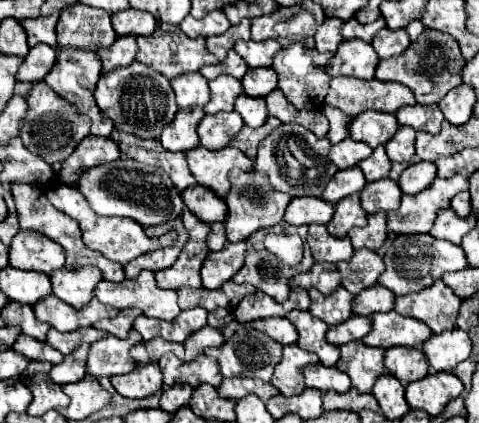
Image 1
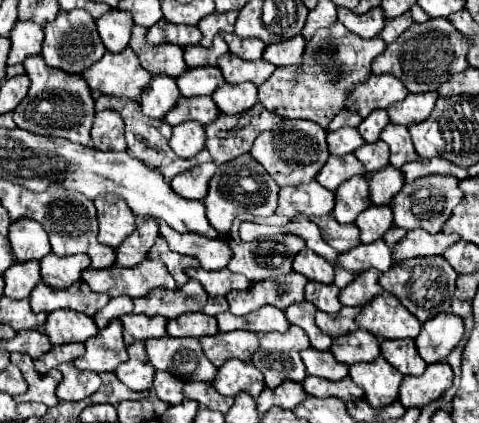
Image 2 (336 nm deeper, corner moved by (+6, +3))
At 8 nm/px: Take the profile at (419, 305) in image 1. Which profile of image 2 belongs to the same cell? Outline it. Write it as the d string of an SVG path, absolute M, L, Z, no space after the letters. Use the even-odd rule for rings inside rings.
M442 256L414 258L414 260L400 262L400 264L392 266L392 270L384 272L380 276L380 286L386 292L394 294L420 322L426 322L426 320L434 318L436 314L450 312L456 278L458 278L458 274L454 272L452 266L448 266L448 262Z

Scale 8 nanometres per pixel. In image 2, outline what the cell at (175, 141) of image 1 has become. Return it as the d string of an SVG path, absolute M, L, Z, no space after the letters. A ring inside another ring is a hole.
M154 76L150 80L150 86L146 86L146 90L140 96L140 106L148 118L162 120L178 104L178 98L180 90L174 78Z

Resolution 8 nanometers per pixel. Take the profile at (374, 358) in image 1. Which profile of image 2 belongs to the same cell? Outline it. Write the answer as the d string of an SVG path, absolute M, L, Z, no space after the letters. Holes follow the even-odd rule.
M356 330L352 334L334 338L330 352L338 362L354 366L362 362L374 362L380 356L380 342L374 334L368 334L366 330Z

